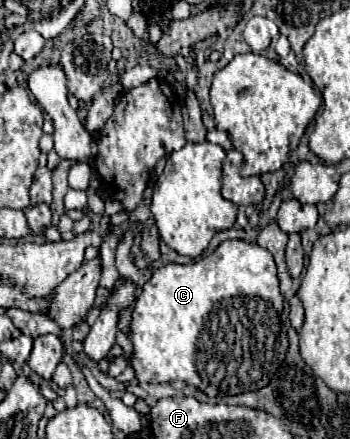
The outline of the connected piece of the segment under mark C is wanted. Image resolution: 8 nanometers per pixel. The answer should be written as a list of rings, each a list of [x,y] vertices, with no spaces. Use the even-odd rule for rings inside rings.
[[[228,239],[200,261],[188,265],[170,263],[156,269],[136,297],[128,329],[128,339],[134,345],[132,367],[136,379],[140,383],[186,381],[202,389],[208,397],[262,389],[284,363],[288,349],[286,329],[280,319],[282,303],[284,297],[278,289],[274,257],[256,243]]]

